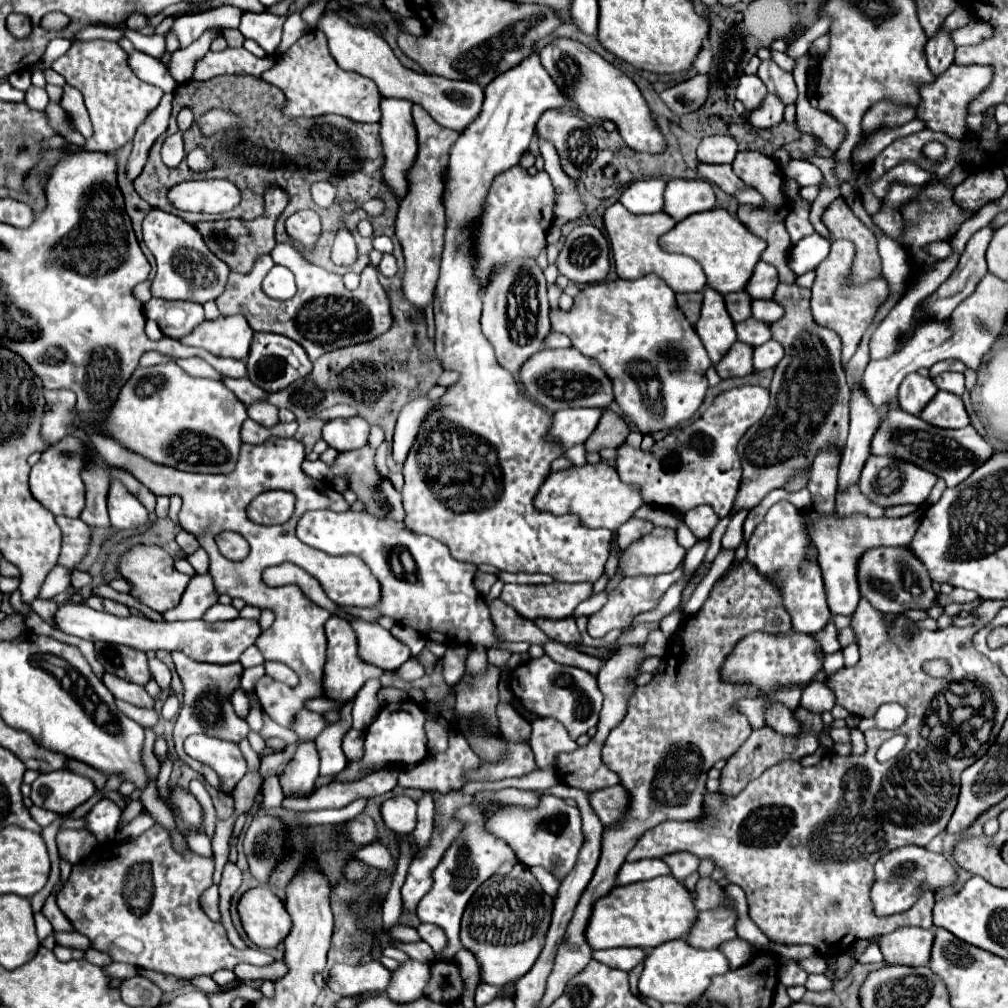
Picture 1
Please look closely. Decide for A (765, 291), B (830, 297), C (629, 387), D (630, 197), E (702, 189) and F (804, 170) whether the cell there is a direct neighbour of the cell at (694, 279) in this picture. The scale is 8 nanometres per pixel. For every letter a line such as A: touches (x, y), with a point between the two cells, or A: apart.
A: apart
B: apart
C: touches (648, 274)
D: touches (634, 212)
E: touches (669, 216)
F: apart

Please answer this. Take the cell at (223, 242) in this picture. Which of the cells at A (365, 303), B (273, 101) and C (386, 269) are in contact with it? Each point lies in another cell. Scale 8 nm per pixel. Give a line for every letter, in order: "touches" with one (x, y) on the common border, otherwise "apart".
A: touches (253, 261)
B: touches (261, 211)
C: apart

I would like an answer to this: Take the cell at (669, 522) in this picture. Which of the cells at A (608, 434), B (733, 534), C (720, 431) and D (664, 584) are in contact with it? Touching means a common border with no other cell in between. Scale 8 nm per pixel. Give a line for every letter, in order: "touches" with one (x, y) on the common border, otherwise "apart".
A: apart
B: apart
C: touches (656, 506)
D: apart

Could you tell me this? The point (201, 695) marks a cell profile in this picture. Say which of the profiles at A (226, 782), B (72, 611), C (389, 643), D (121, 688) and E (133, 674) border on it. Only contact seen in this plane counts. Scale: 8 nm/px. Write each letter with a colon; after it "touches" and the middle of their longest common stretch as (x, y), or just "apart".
A: touches (202, 761)
B: touches (203, 661)
C: apart
D: apart
E: apart

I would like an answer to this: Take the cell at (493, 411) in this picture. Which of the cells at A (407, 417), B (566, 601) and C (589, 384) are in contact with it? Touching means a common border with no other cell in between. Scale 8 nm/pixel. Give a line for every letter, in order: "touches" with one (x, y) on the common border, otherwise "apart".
A: touches (416, 433)
B: touches (574, 583)
C: touches (531, 397)

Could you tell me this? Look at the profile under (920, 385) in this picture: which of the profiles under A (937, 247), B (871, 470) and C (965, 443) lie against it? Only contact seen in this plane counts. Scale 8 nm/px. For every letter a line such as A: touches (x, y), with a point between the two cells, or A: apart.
A: apart
B: apart
C: touches (907, 412)

